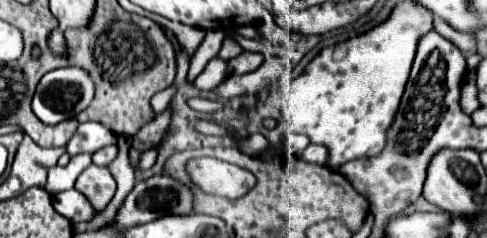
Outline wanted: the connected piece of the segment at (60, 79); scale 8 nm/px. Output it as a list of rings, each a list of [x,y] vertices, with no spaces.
[[[61,67],[41,77],[37,91],[33,95],[31,109],[43,123],[61,123],[63,119],[75,117],[83,109],[87,109],[89,103],[93,101],[93,95],[95,95],[95,83],[83,67]]]

